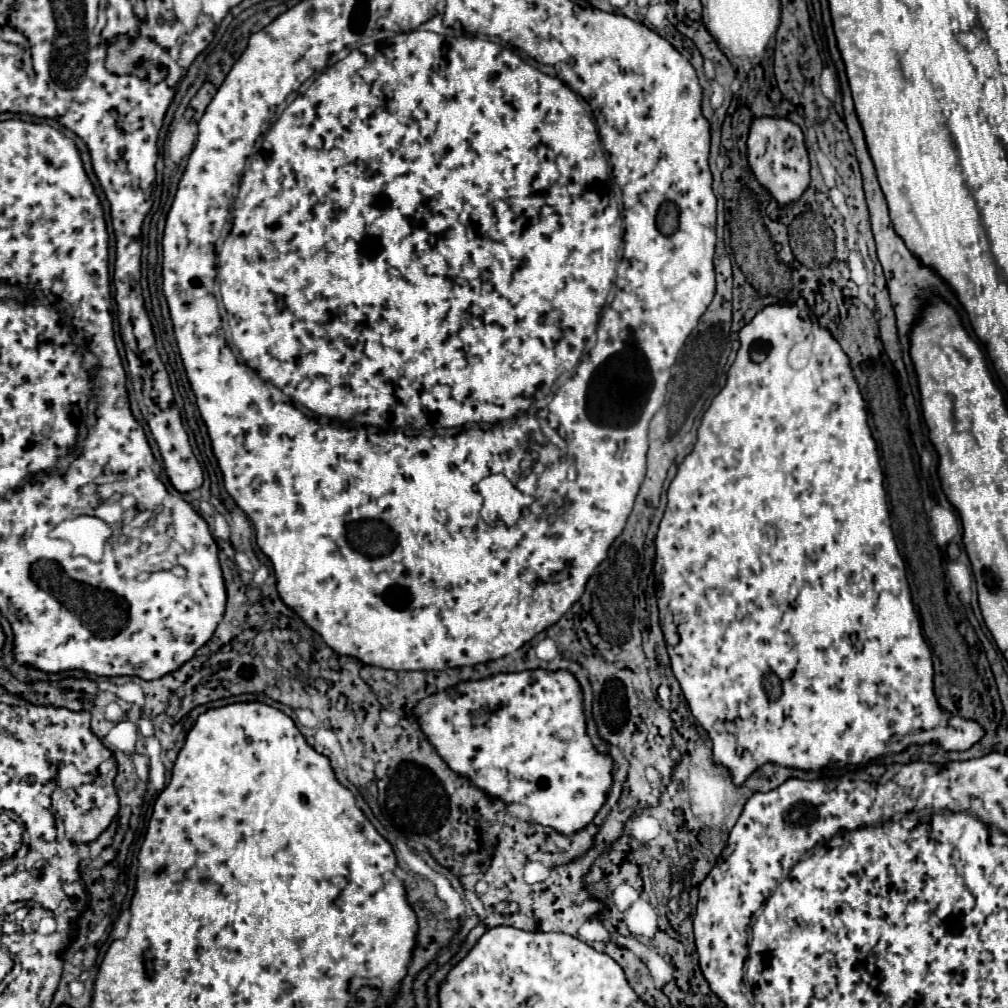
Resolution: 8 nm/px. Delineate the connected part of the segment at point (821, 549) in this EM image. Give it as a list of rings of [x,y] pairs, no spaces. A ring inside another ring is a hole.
[[[798,298],[796,304],[764,306],[746,326],[740,328],[738,336],[740,348],[728,370],[726,384],[702,414],[694,450],[678,464],[678,472],[670,482],[668,506],[656,534],[654,560],[660,620],[662,624],[664,620],[670,620],[678,638],[668,644],[672,672],[680,682],[694,718],[712,740],[714,762],[724,766],[734,784],[740,786],[758,766],[766,762],[818,772],[822,768],[866,764],[882,756],[898,754],[908,746],[936,744],[946,752],[968,750],[984,736],[984,730],[978,722],[964,720],[944,710],[934,696],[932,652],[922,636],[920,620],[916,616],[906,580],[906,566],[894,542],[878,448],[868,426],[866,404],[854,378],[848,354],[840,348],[836,338],[818,324],[818,318],[810,312],[804,298]],[[754,340],[766,340],[770,344],[770,352],[762,364],[754,364],[748,358],[746,346]],[[764,674],[776,674],[780,678],[780,694],[776,700],[768,696],[766,688],[762,688]]]

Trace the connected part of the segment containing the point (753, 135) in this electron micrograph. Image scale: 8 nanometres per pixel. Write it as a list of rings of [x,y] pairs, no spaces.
[[[754,118],[750,124],[750,134],[746,140],[748,164],[756,180],[774,196],[778,206],[796,202],[810,184],[810,160],[804,146],[804,136],[798,124],[786,118]]]

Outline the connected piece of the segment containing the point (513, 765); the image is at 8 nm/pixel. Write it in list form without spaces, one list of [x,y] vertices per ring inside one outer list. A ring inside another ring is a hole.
[[[542,668],[524,672],[494,674],[482,680],[460,682],[444,692],[430,694],[414,706],[414,716],[426,740],[434,746],[438,756],[460,776],[466,776],[470,784],[492,800],[506,804],[526,804],[530,808],[530,820],[572,836],[586,828],[598,810],[604,806],[612,788],[612,760],[600,754],[586,726],[582,708],[582,688],[576,676],[568,670],[548,672]]]

